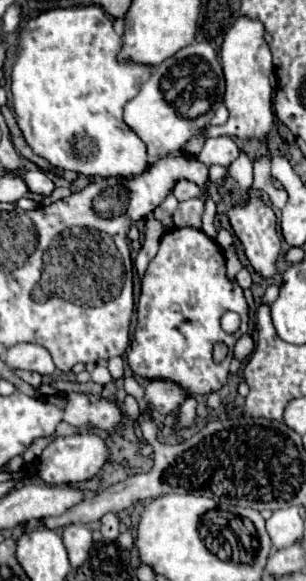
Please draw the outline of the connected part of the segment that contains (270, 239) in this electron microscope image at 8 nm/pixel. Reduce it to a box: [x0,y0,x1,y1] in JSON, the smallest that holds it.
[230,197,280,277]

